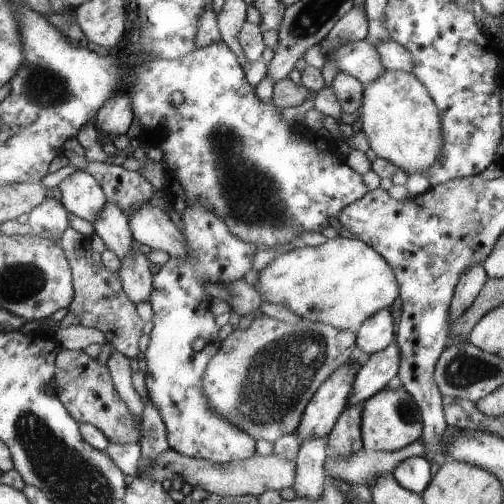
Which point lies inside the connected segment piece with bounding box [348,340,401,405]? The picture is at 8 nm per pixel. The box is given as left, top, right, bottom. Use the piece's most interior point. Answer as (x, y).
(382, 366)

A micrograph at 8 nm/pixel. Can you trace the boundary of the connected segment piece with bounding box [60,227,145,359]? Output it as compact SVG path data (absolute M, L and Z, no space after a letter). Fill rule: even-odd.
M69 228L61 238L60 243L70 256L75 272L75 302L71 304L69 313L62 320L62 327L86 325L99 328L110 335L116 348L126 353L130 358L143 356L144 321L136 311L136 305L125 289L120 270L113 270L104 264L102 254L91 249L91 237Z

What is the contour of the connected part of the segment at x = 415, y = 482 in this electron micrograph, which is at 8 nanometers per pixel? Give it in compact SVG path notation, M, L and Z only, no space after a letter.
M410 457L398 463L392 471L397 484L420 494L431 483L432 463L426 457Z

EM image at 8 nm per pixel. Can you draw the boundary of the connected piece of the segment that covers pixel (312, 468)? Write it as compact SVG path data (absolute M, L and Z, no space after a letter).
M316 439L304 443L298 451L295 463L297 473L293 488L297 496L317 501L323 493L323 486L328 482L325 475L325 460L327 458L327 439Z

